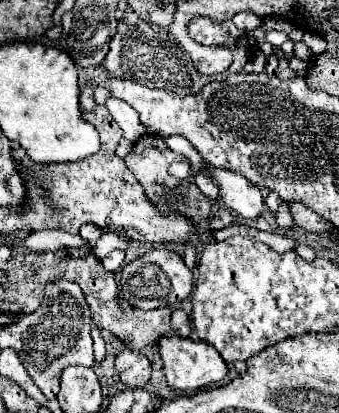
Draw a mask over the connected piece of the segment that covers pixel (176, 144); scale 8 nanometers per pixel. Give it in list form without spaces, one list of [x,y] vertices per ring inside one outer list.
[[[166,136],[164,142],[168,144],[168,148],[170,148],[172,152],[176,152],[176,154],[184,154],[184,156],[192,162],[194,172],[200,170],[200,166],[202,166],[202,158],[200,158],[200,154],[196,152],[196,148],[194,148],[186,138],[182,138],[182,136]]]

